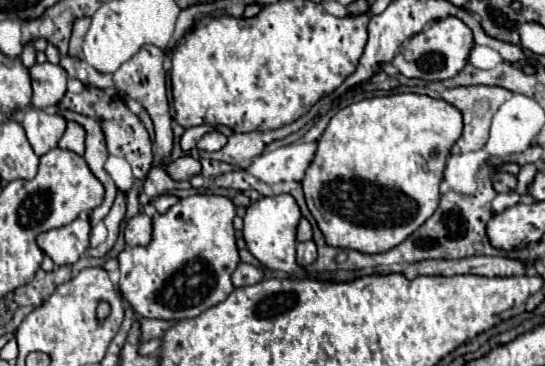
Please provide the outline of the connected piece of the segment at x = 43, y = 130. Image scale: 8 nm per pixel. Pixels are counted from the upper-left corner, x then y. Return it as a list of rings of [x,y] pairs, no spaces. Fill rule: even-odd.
[[[31,107],[23,115],[23,127],[33,151],[37,155],[45,155],[53,147],[57,147],[61,135],[65,133],[67,119],[61,115],[49,115],[43,109]]]

